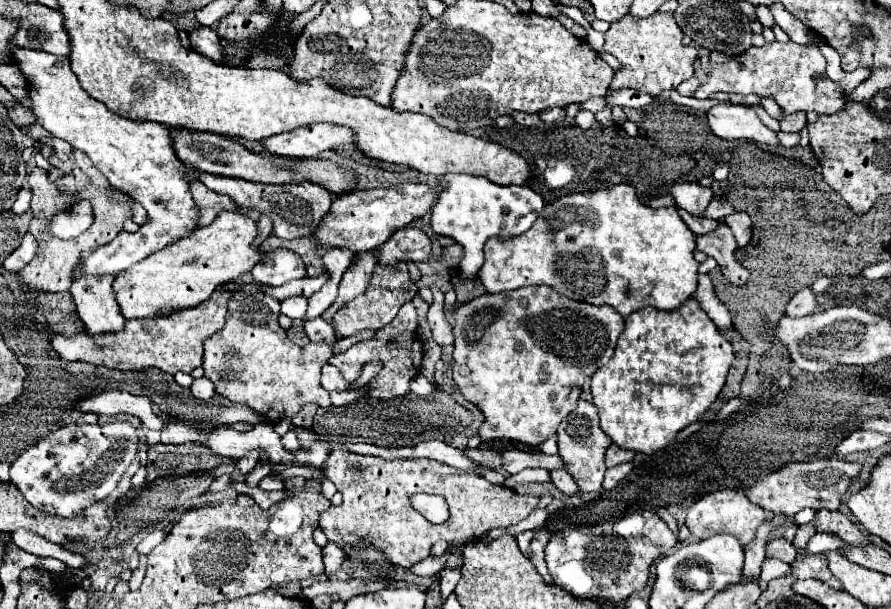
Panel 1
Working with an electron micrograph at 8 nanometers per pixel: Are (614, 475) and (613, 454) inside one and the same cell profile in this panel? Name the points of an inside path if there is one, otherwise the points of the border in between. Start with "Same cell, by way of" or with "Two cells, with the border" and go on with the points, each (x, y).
Two cells, with the border (607, 468), (615, 467), (616, 465), (621, 465), (622, 463), (634, 462)

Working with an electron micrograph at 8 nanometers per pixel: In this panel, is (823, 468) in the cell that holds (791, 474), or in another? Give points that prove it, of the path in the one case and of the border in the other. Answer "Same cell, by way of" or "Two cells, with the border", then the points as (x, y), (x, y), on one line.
Same cell, by way of (807, 468)

